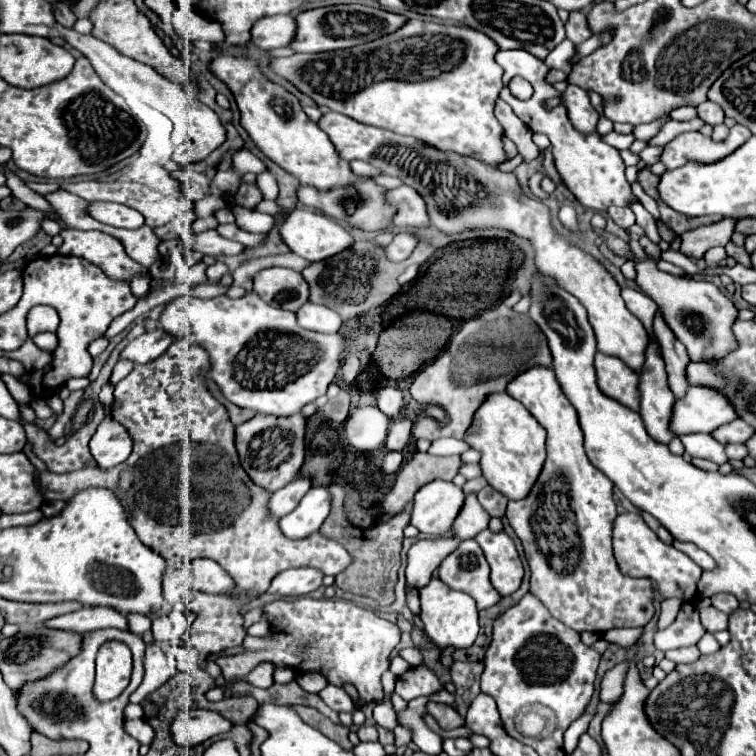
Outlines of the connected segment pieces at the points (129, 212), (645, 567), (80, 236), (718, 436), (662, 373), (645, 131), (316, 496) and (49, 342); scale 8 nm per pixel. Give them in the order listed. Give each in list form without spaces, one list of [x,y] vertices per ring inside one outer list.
[[[88,203],[88,213],[102,223],[118,228],[138,229],[145,223],[140,212],[118,203]]]
[[[638,513],[618,515],[614,521],[614,555],[620,563],[624,575],[630,577],[648,577],[654,581],[656,591],[664,599],[678,597],[682,601],[698,599],[698,581],[702,575],[702,567],[696,565],[686,553],[674,549],[672,545],[664,545],[656,533],[642,521]]]
[[[64,229],[62,233],[64,243],[58,247],[62,255],[76,255],[100,265],[100,269],[116,279],[116,281],[132,281],[136,275],[152,277],[150,269],[136,263],[122,247],[118,239],[108,233],[100,231],[78,231],[78,229]]]
[[[734,419],[732,423],[718,427],[712,433],[712,437],[726,445],[726,443],[744,443],[752,433],[754,433],[754,429],[748,423],[744,423],[742,419]]]
[[[656,339],[648,341],[646,361],[640,371],[640,417],[644,421],[646,431],[660,443],[668,443],[674,435],[668,431],[670,413],[674,405],[674,395],[668,387],[664,359],[660,351],[660,343]]]
[[[662,115],[660,121],[652,121],[652,123],[648,123],[648,125],[638,125],[638,127],[634,129],[634,137],[636,137],[636,139],[642,139],[642,141],[648,141],[648,139],[654,137],[656,131],[660,131],[660,127],[662,127],[664,123],[668,123],[668,121],[670,121],[670,115]]]
[[[312,487],[300,501],[300,505],[282,517],[280,531],[288,539],[304,539],[320,529],[330,511],[328,487]]]
[[[38,333],[34,339],[32,339],[40,349],[46,349],[46,351],[54,351],[56,349],[56,333]]]

